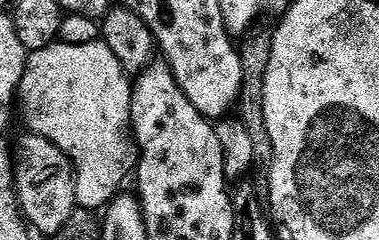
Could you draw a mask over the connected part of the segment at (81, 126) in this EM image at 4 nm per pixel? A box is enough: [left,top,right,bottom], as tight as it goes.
[18,39,136,209]

